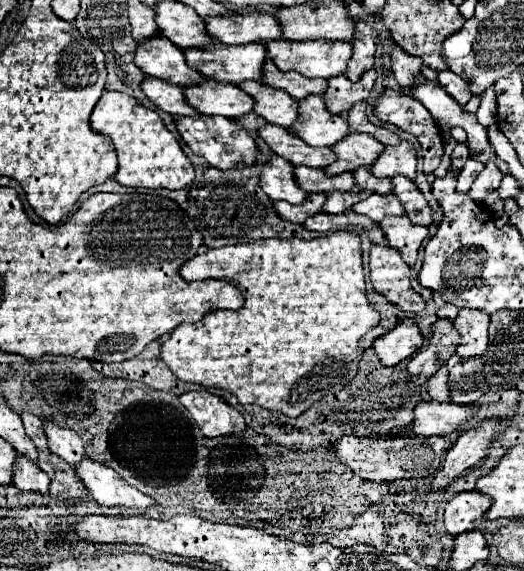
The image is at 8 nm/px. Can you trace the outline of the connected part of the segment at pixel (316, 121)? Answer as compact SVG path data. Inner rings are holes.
M311 95L299 101L299 121L291 131L311 147L331 147L351 133L347 119L329 113L321 95Z

